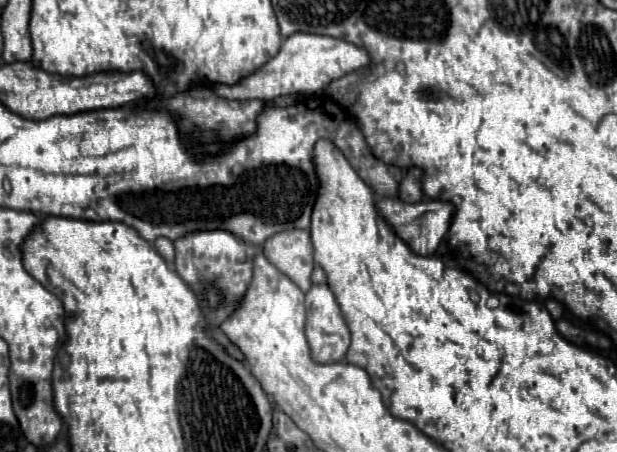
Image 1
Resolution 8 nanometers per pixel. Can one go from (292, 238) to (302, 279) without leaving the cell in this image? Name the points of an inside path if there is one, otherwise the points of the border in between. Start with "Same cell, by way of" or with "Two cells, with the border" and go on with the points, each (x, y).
Same cell, by way of (278, 242)

